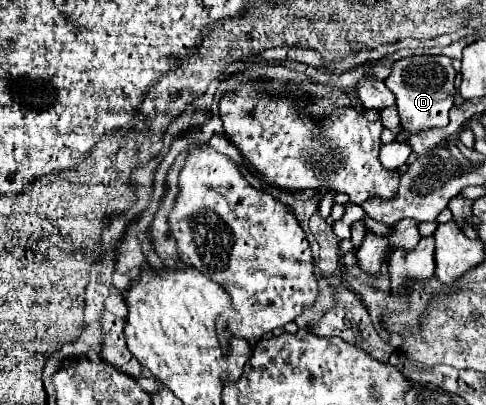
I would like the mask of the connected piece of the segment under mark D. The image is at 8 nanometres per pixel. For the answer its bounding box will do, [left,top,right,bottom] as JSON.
[385,56,455,142]

